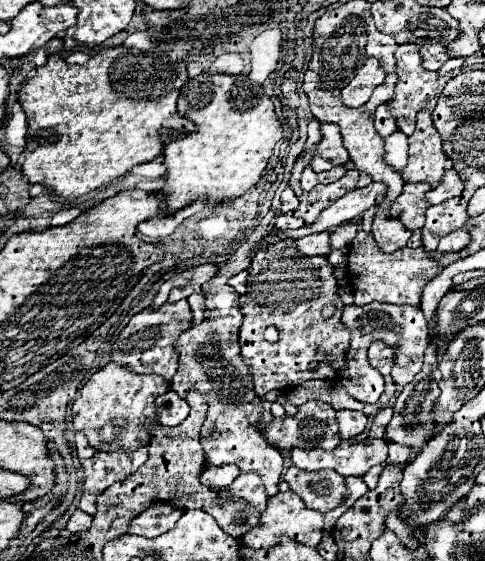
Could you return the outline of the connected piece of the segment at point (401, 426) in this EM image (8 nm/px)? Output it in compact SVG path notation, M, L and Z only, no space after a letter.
M431 335L429 339L429 347L425 351L423 357L423 369L415 375L415 379L399 393L395 405L393 405L393 419L389 421L387 429L385 429L385 439L393 441L397 445L409 447L409 449L421 449L433 435L435 431L435 419L433 419L433 405L439 399L439 381L441 381L441 373L439 373L439 353L435 349L437 345L437 337Z

